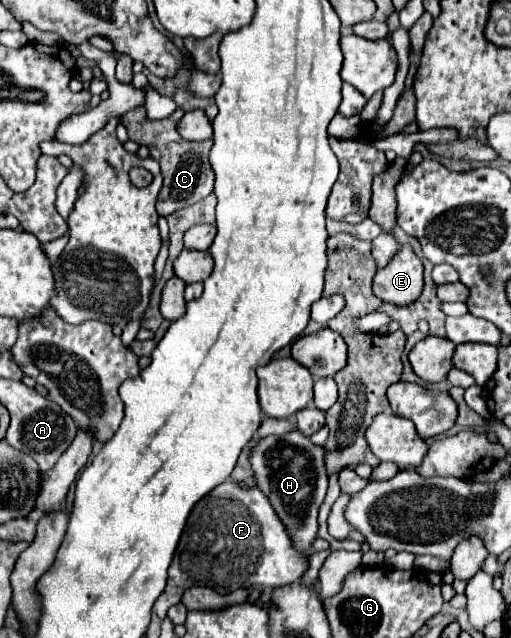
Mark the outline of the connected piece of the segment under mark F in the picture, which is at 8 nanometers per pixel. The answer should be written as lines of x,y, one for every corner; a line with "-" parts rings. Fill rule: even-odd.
228,479
212,489
192,509
178,543
178,551
174,553
174,561
168,569
168,585
154,603
154,611
158,619
164,621
166,611
176,605
182,599
184,589
192,585
212,587
220,595
228,595
234,589
248,587
252,583
274,589
284,587
298,581
308,571
308,561
308,553
294,551
290,545
290,535
286,535
286,527
282,527
282,521
274,515
270,499
266,499
258,487
244,489

